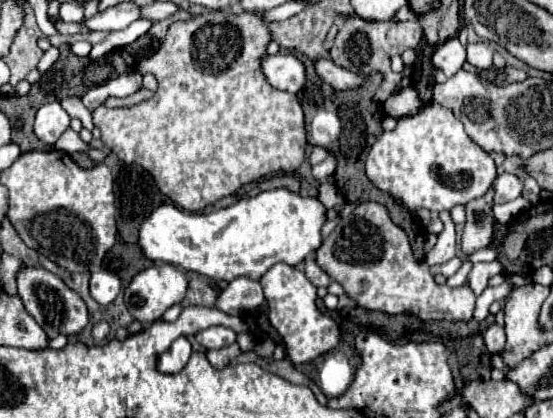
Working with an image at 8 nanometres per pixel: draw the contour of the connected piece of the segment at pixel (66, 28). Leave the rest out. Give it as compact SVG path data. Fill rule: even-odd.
M47 16L53 24L55 24L55 28L57 28L57 32L59 34L75 34L75 32L89 32L87 28L83 28L81 24L77 26L77 24L73 24L73 22L63 22L59 16Z

